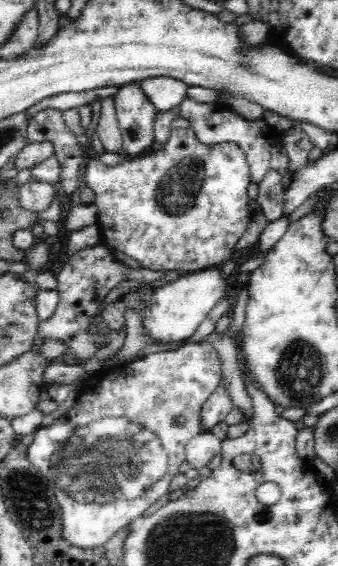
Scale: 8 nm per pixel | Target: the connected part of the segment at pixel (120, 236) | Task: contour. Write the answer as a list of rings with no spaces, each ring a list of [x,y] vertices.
[[[185,118],[173,120],[169,139],[161,151],[135,156],[135,159],[123,160],[115,166],[106,166],[86,155],[81,178],[85,186],[93,190],[103,243],[123,251],[131,259],[139,261],[141,268],[151,271],[178,269],[190,273],[223,263],[233,252],[253,216],[247,210],[249,164],[244,150],[233,142],[219,142],[214,146],[201,144]]]

